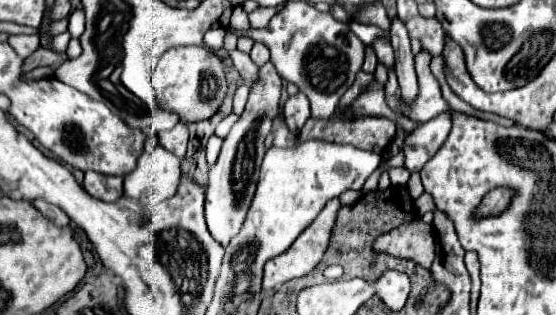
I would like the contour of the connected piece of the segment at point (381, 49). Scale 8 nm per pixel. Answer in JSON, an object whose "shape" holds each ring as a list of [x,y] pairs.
{"shape":[[[378,39],[378,41],[374,43],[374,51],[376,51],[376,55],[378,55],[378,61],[380,61],[386,69],[392,69],[392,67],[394,67],[394,51],[392,51],[392,47],[390,47],[390,41]]]}

